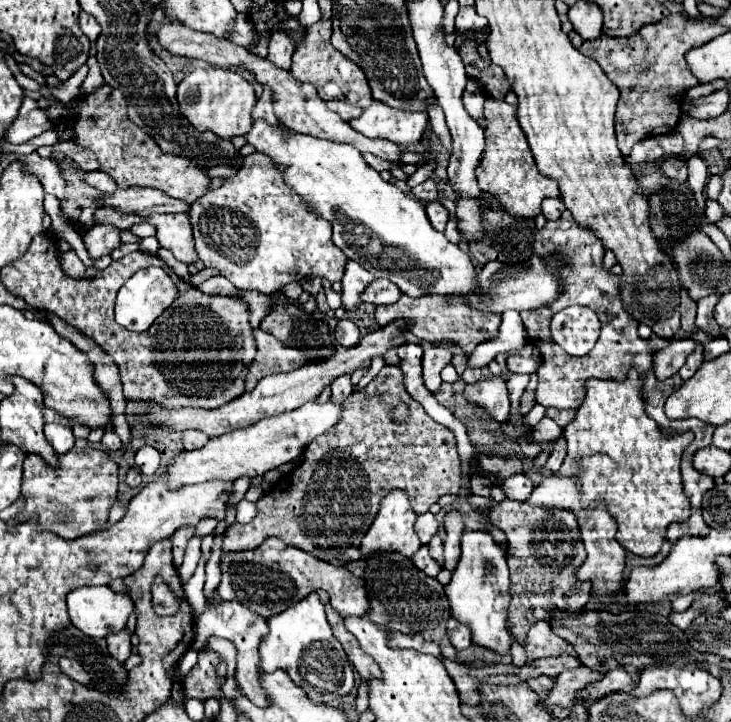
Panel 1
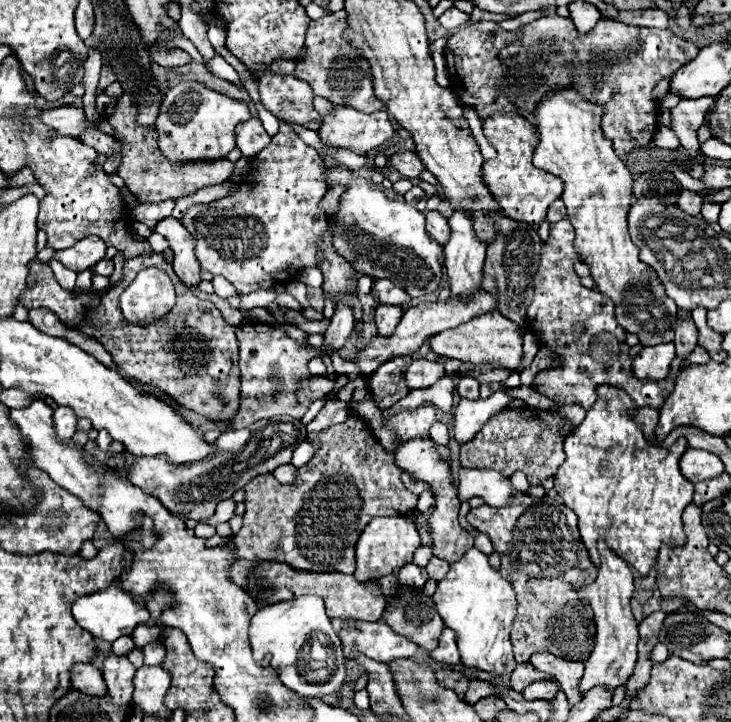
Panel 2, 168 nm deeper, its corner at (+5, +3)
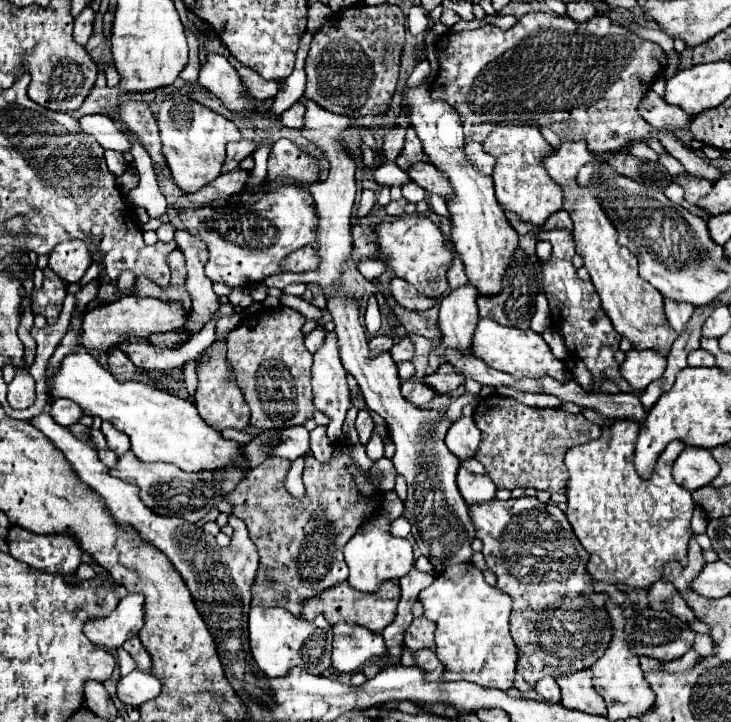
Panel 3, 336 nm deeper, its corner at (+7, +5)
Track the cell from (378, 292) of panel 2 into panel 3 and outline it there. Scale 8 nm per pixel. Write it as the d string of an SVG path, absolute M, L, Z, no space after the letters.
M394 279L390 283L390 289L392 289L392 297L396 299L396 303L402 305L404 309L422 313L422 311L428 311L428 309L432 309L436 305L434 299L420 295L414 285L410 285L410 283L402 281L402 279Z

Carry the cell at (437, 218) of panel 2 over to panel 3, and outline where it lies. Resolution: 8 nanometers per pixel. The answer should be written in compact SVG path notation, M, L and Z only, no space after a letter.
M454 255L454 267L448 269L448 281L450 281L450 289L454 291L454 287L462 287L462 283L468 283L466 275L464 275L464 265L460 261L458 255Z

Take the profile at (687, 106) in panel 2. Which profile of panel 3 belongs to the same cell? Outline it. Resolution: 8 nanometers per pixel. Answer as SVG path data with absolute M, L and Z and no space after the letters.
M652 89L642 97L642 103L638 105L638 113L642 119L646 119L654 129L682 129L690 123L690 117L676 105L668 105L660 95L656 95Z

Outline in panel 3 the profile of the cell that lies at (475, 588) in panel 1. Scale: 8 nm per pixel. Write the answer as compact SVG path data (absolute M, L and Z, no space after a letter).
M460 563L448 567L436 581L426 587L418 601L424 607L424 617L436 623L436 655L442 659L444 673L442 679L446 681L472 681L480 687L488 689L500 689L508 691L514 687L514 675L516 675L516 645L510 637L510 611L512 611L512 599L504 595L498 587L490 587L484 581L484 575L472 565L472 563Z

